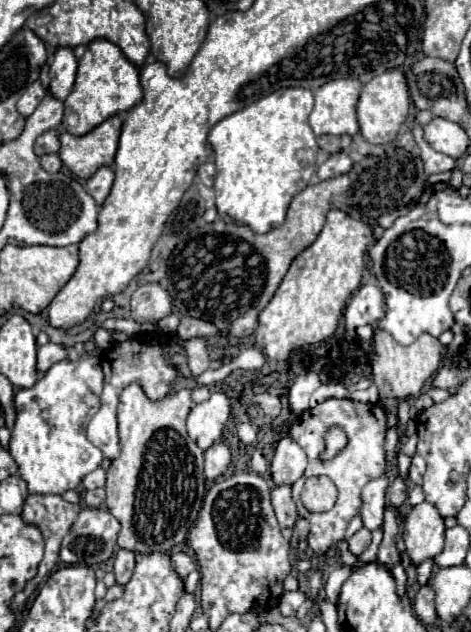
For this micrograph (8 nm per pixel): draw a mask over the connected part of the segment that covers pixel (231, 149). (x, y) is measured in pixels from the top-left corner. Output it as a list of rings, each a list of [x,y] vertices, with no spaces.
[[[288,87],[254,101],[252,105],[224,117],[212,127],[212,131],[208,133],[208,141],[214,149],[216,159],[216,209],[224,221],[248,225],[256,233],[268,233],[284,223],[292,197],[298,195],[312,181],[312,175],[316,171],[318,145],[316,135],[308,125],[308,115],[312,113],[312,107],[314,95],[310,89]]]

